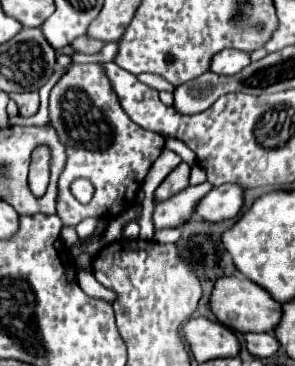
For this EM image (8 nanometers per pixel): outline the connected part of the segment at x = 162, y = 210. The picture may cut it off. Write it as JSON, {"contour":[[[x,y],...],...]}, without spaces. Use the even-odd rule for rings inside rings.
{"contour":[[[209,183],[195,185],[195,187],[185,187],[177,195],[169,197],[167,201],[157,203],[153,213],[153,223],[155,229],[165,227],[181,227],[193,213],[197,201],[209,193]],[[193,193],[193,197],[191,197]],[[193,199],[193,203],[191,203]]]}

